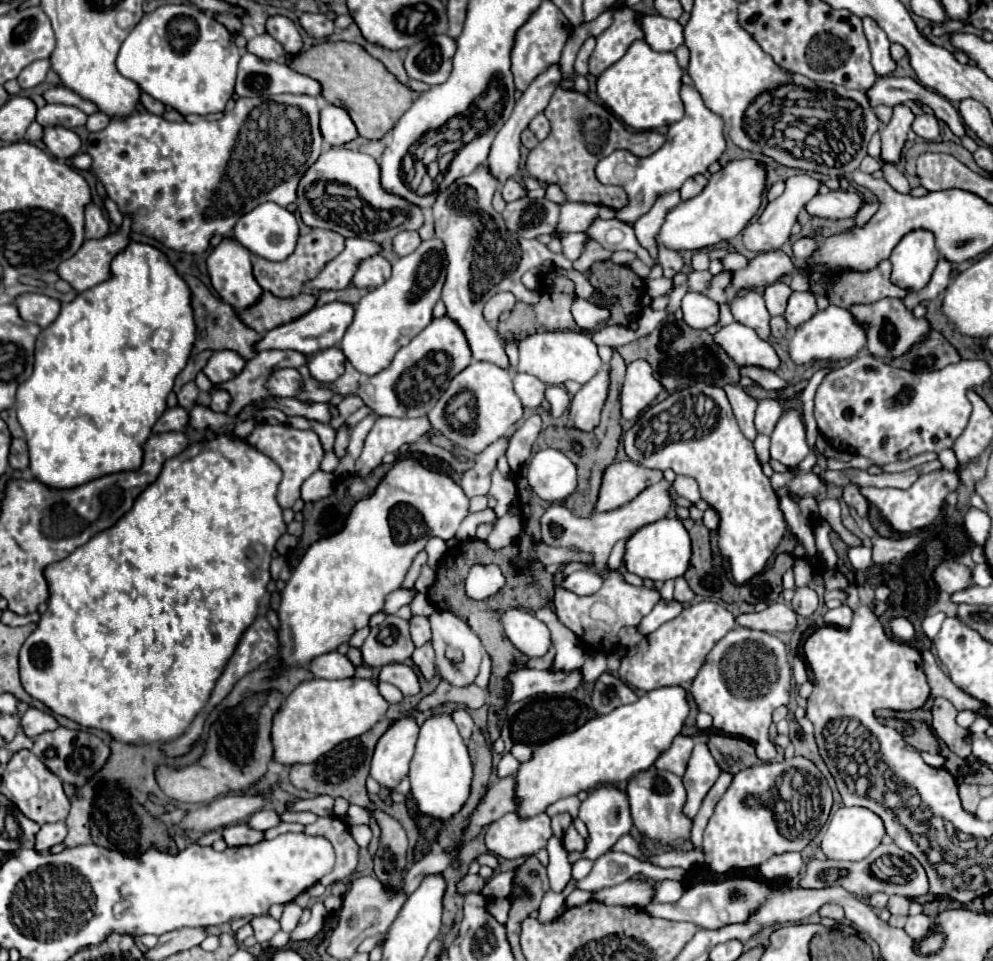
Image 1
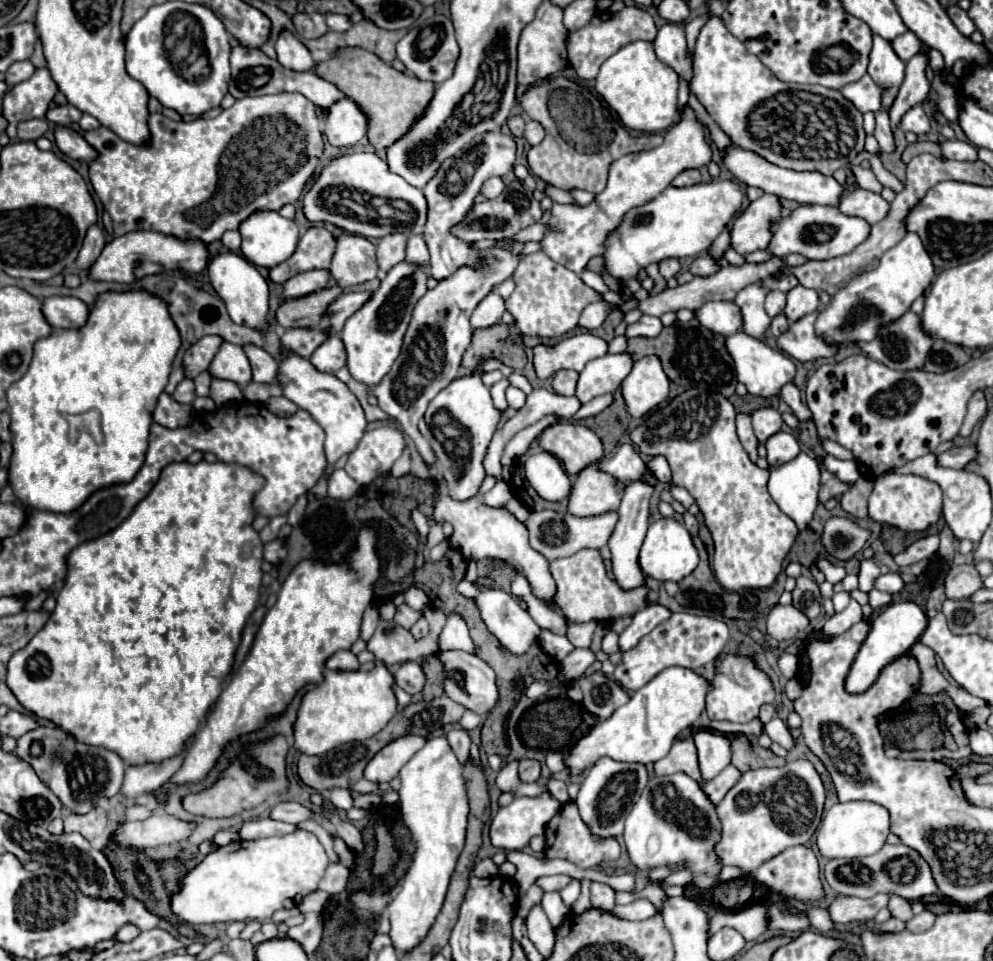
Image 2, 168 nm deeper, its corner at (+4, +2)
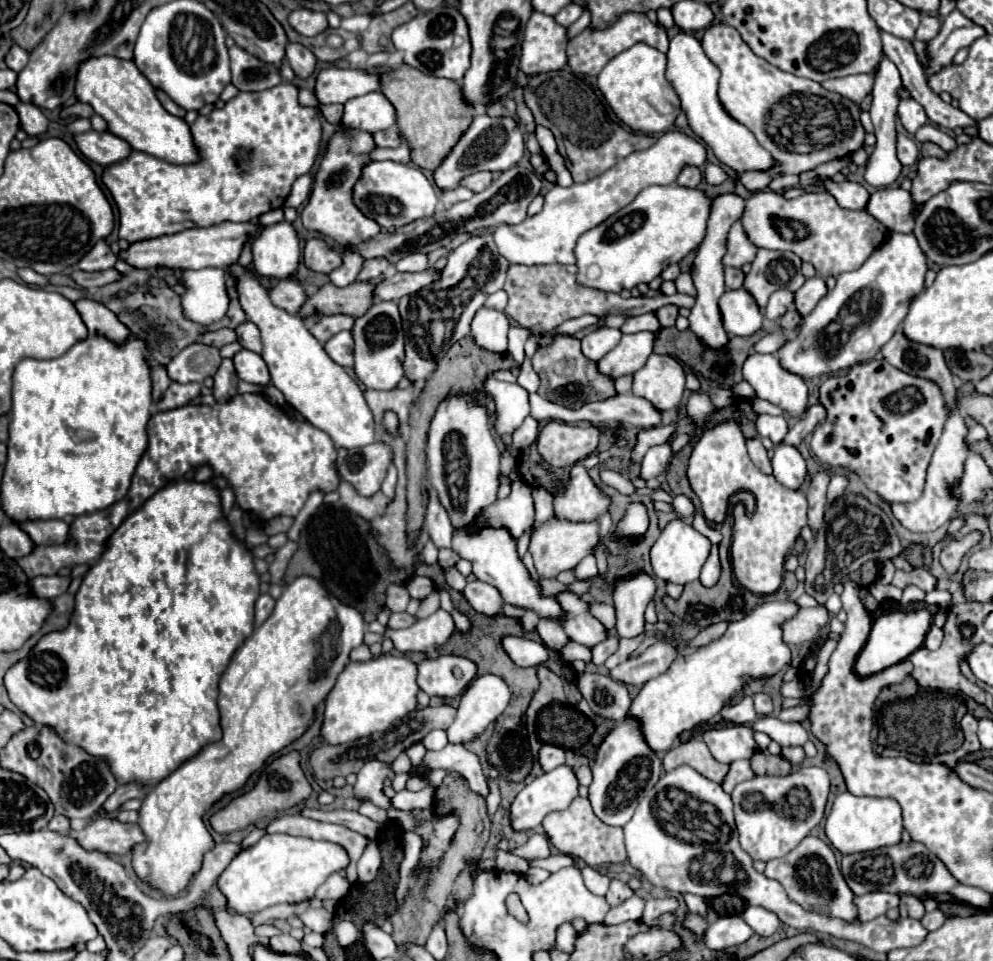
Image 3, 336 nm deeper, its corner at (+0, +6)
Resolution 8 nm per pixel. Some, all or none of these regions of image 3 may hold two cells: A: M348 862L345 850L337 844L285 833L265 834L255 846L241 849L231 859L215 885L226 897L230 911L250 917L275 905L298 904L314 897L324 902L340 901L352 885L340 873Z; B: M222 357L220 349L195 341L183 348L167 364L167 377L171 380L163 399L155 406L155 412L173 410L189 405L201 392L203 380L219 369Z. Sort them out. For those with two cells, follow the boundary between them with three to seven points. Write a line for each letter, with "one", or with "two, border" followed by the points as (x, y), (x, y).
A: two, border (339, 872), (331, 873), (314, 892), (314, 896)
B: two, border (171, 381), (178, 381), (180, 383), (194, 381), (201, 384)

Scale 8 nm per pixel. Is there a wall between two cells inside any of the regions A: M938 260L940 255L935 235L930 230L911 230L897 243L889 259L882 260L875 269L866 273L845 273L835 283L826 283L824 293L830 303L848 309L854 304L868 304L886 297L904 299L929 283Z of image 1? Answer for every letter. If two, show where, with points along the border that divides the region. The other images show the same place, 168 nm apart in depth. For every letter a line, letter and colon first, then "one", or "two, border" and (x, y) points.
A: two, border (889, 259), (891, 264), (890, 278), (901, 287), (909, 287), (914, 290)

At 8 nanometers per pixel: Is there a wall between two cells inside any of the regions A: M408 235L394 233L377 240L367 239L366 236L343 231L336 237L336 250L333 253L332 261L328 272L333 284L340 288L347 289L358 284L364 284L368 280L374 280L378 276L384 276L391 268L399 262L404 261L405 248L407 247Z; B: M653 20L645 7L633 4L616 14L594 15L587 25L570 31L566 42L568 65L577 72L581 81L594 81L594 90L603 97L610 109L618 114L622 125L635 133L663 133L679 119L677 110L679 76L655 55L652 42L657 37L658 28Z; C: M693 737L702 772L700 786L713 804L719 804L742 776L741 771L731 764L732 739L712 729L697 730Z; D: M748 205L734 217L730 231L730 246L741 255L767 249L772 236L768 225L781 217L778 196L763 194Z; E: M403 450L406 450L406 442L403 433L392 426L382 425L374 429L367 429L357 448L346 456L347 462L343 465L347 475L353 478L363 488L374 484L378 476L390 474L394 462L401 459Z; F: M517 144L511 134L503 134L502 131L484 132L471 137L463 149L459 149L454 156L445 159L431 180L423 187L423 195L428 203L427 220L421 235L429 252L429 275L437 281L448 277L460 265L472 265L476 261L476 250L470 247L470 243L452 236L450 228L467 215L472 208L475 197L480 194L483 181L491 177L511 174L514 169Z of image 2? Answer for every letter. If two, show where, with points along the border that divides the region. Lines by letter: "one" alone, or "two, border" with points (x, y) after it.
A: two, border (376, 244), (375, 262), (380, 275)
B: two, border (651, 42), (638, 39), (627, 43), (600, 66), (593, 80)
C: two, border (730, 764), (721, 769), (704, 787)
D: one
E: one
F: one

